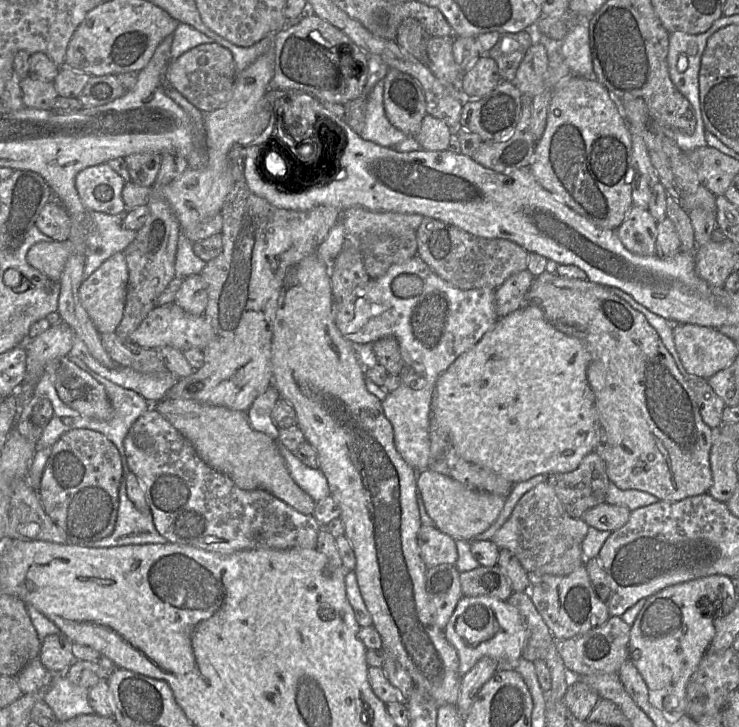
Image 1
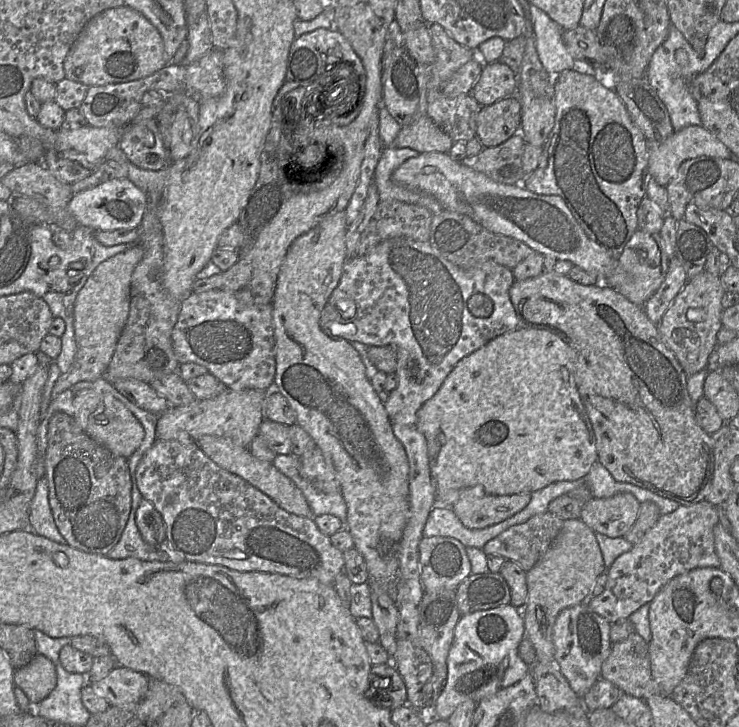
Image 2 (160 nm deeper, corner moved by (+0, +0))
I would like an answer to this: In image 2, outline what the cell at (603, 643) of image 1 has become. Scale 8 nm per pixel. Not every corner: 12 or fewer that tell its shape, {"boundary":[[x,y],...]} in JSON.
{"boundary":[[635,631],[612,644],[600,677],[642,700],[662,694],[649,645]]}

